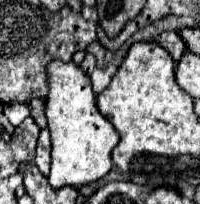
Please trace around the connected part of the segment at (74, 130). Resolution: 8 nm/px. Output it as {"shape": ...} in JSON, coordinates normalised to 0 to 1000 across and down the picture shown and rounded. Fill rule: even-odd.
{"shape":[[[270,294],[240,314],[240,412],[250,412],[250,461],[230,490],[230,578],[240,578],[240,627],[260,657],[260,824],[250,824],[250,902],[260,922],[320,922],[320,912],[370,912],[410,922],[430,902],[460,902],[500,873],[520,873],[550,824],[560,824],[560,735],[600,696],[580,627],[500,559],[480,529],[480,471],[450,422],[450,382],[380,324],[370,304],[300,304]]]}

